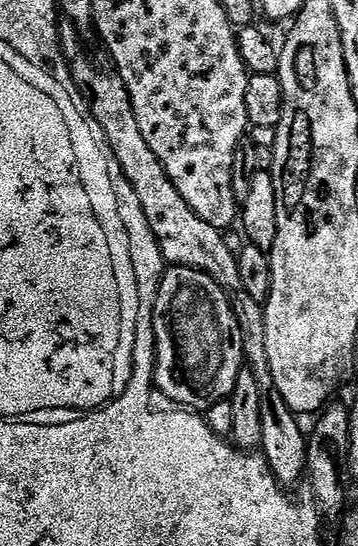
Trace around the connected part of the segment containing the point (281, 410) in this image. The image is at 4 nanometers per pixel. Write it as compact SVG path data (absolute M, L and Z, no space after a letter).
M61 19L59 25L60 50L64 53L64 61L68 63L68 69L74 78L76 87L80 89L84 96L84 102L88 105L88 112L102 130L110 150L122 170L122 174L130 182L130 186L134 186L134 194L138 194L138 202L142 202L142 214L146 214L146 222L150 222L150 230L158 242L160 252L164 255L165 261L177 268L193 268L194 270L210 274L210 278L214 278L214 282L218 282L218 286L222 286L222 290L228 294L234 314L238 318L238 326L242 330L246 366L254 374L257 383L262 386L260 390L260 406L262 408L262 442L260 443L260 448L262 449L264 461L268 463L274 478L281 486L298 483L305 475L305 468L307 466L308 441L306 439L306 432L300 429L301 421L296 413L290 410L290 406L286 406L286 402L282 402L282 396L278 394L278 390L274 386L274 378L270 378L270 358L266 358L264 309L258 302L254 302L243 288L237 256L230 253L229 249L227 249L223 241L224 232L221 229L210 226L210 222L202 222L202 218L198 218L198 214L194 214L194 210L190 210L190 206L186 206L186 198L182 198L182 194L178 194L178 190L174 186L172 179L166 174L162 162L158 162L154 150L150 150L150 146L146 146L146 137L138 127L138 118L134 118L134 106L130 102L130 94L126 90L119 72L115 70L107 72L106 69L99 68L96 65L95 58L84 53L84 40L80 37L83 35L81 29L77 28L76 25L71 24L69 20L65 19Z

